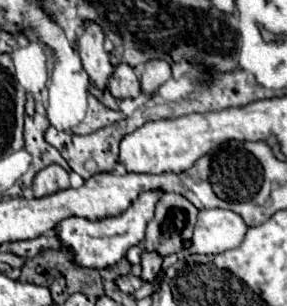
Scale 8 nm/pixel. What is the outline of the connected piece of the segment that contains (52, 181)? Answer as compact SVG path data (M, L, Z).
M47 165L33 177L33 195L43 197L59 189L69 187L69 175L61 165Z

